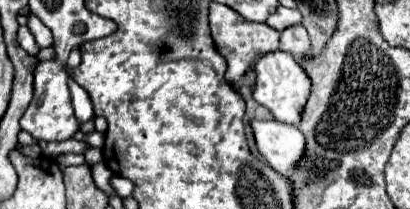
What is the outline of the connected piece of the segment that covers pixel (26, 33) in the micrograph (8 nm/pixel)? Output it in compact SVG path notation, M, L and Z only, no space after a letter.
M20 27L20 29L18 29L18 43L20 43L20 47L22 47L26 53L30 53L30 55L36 55L36 53L40 51L28 27Z

